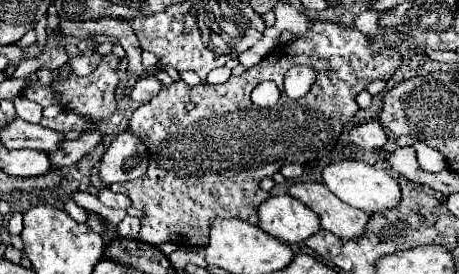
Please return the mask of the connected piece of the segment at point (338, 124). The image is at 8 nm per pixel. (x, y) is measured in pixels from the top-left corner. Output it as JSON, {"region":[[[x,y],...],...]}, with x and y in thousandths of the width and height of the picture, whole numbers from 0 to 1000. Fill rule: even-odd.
{"region":[[[688,77],[684,99],[680,99],[662,135],[641,142],[641,150],[632,150],[632,157],[623,157],[623,164],[601,164],[601,172],[588,186],[588,201],[580,201],[562,237],[545,245],[545,252],[540,252],[536,266],[527,266],[523,281],[501,281],[501,288],[497,288],[492,303],[484,303],[484,310],[458,310],[458,303],[444,310],[444,303],[431,303],[431,310],[414,318],[414,310],[405,310],[401,296],[383,296],[383,303],[375,303],[375,310],[366,310],[366,318],[353,318],[349,339],[344,339],[331,369],[314,376],[314,383],[305,383],[301,398],[288,405],[288,427],[283,427],[283,449],[279,449],[279,471],[292,478],[296,493],[305,493],[305,507],[318,515],[318,536],[322,536],[322,558],[327,558],[322,617],[318,617],[318,631],[314,631],[309,646],[301,646],[301,653],[292,653],[292,661],[261,668],[261,690],[257,690],[257,697],[270,704],[275,719],[283,719],[288,755],[296,755],[296,763],[305,763],[305,770],[314,777],[309,799],[305,799],[305,807],[309,807],[305,872],[318,880],[318,887],[327,887],[327,894],[349,894],[349,887],[370,880],[370,887],[379,887],[379,894],[388,894],[388,901],[449,901],[449,887],[453,887],[453,872],[449,872],[453,828],[458,828],[458,814],[462,814],[471,792],[488,792],[488,799],[492,799],[492,792],[510,792],[510,799],[540,807],[545,821],[558,821],[558,763],[562,763],[566,741],[575,741],[575,734],[588,719],[584,697],[575,704],[575,697],[566,690],[566,675],[562,675],[566,653],[580,646],[580,639],[597,639],[601,624],[610,624],[610,617],[619,609],[623,588],[627,588],[627,595],[675,595],[675,588],[697,580],[697,566],[710,573],[710,566],[723,551],[723,536],[732,529],[732,515],[736,515],[736,500],[741,500],[741,485],[745,485],[749,449],[758,449],[758,442],[776,420],[776,405],[784,398],[780,376],[776,376],[776,347],[780,347],[789,325],[797,325],[810,296],[819,296],[819,288],[845,288],[845,281],[871,245],[871,230],[876,230],[876,201],[871,201],[867,179],[845,172],[845,179],[837,179],[837,186],[828,186],[828,193],[815,193],[815,186],[806,179],[806,142],[802,142],[802,128],[784,120],[780,106],[758,106],[758,99],[745,99],[745,91],[723,84],[723,77]],[[658,230],[680,237],[680,245],[697,245],[697,296],[684,303],[684,318],[680,318],[675,339],[667,339],[667,347],[654,354],[654,361],[632,361],[632,354],[623,354],[623,347],[614,339],[614,354],[610,354],[610,369],[597,383],[597,398],[562,391],[562,383],[549,376],[545,332],[549,332],[562,303],[571,303],[571,296],[601,296],[606,318],[614,318],[619,266],[623,266],[632,245],[658,237]],[[710,252],[723,252],[728,266],[723,266],[723,274],[710,274],[710,266],[706,266]]]}

